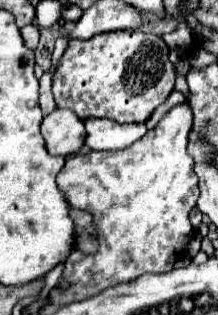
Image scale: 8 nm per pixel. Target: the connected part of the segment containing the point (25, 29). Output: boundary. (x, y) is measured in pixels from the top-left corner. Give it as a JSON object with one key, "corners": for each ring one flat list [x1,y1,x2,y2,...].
{"corners":[[36,24,22,26,22,28,20,28,20,34,22,34,24,42,26,42,26,48,36,50,36,46,38,46,38,38,40,38,40,30,38,30,38,26,36,26]]}

